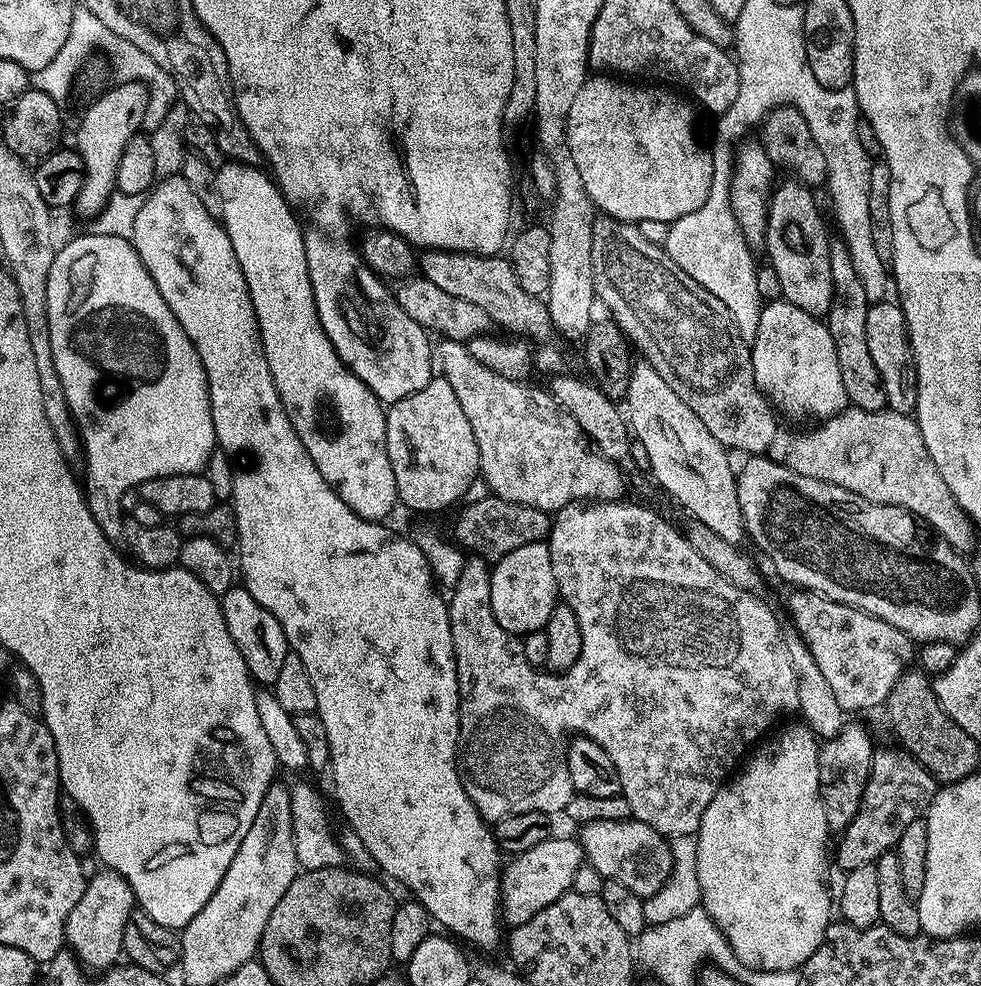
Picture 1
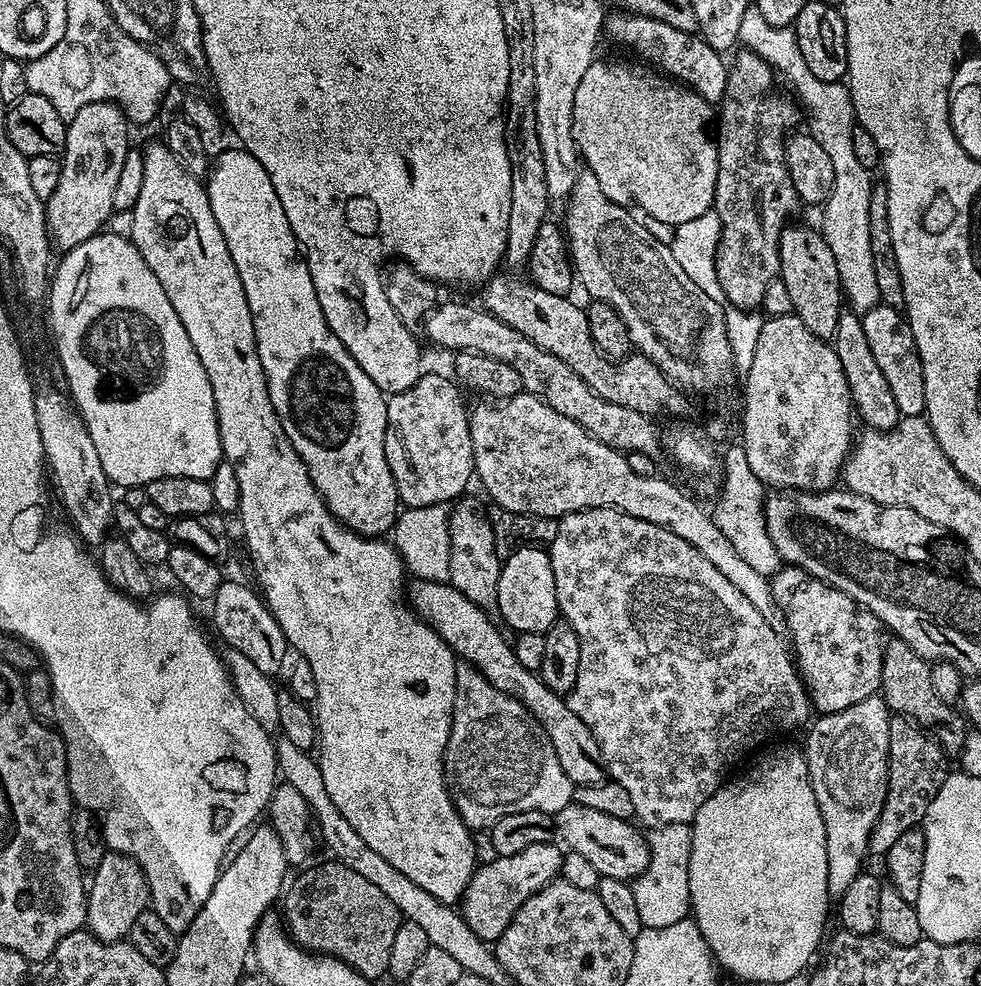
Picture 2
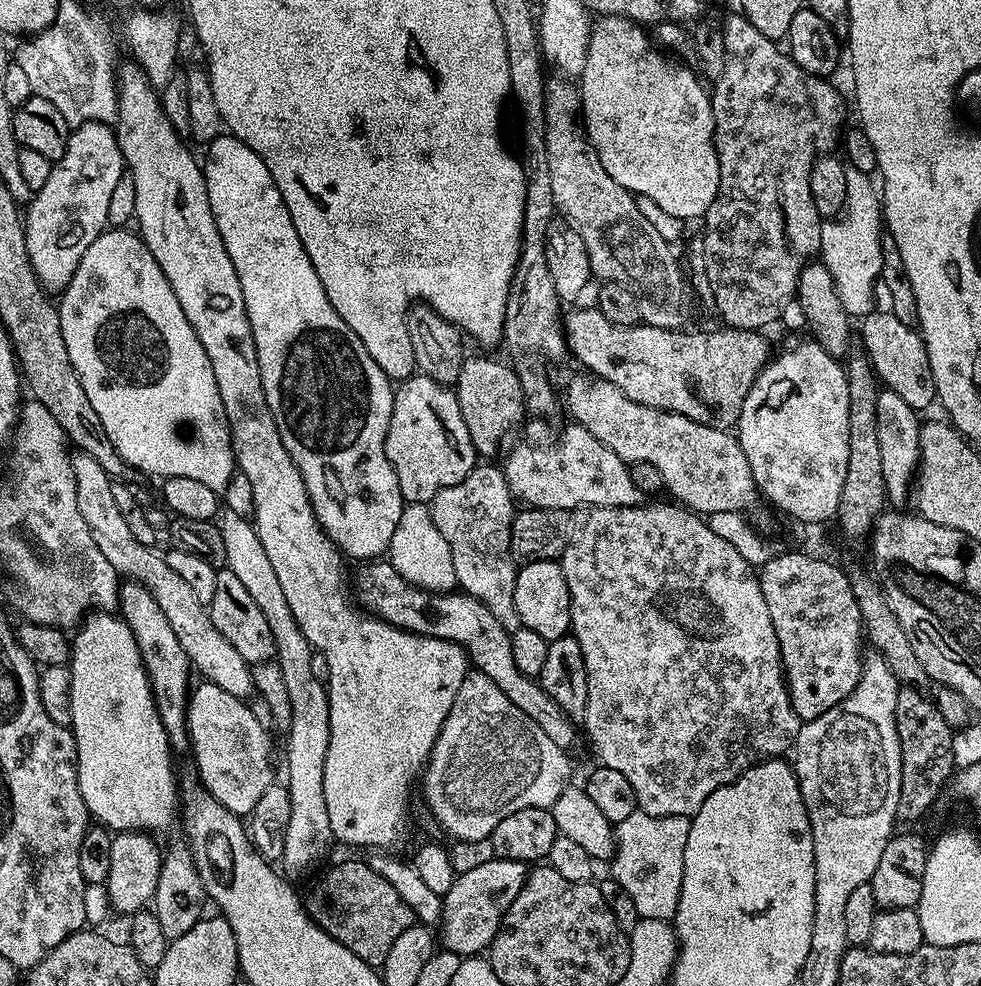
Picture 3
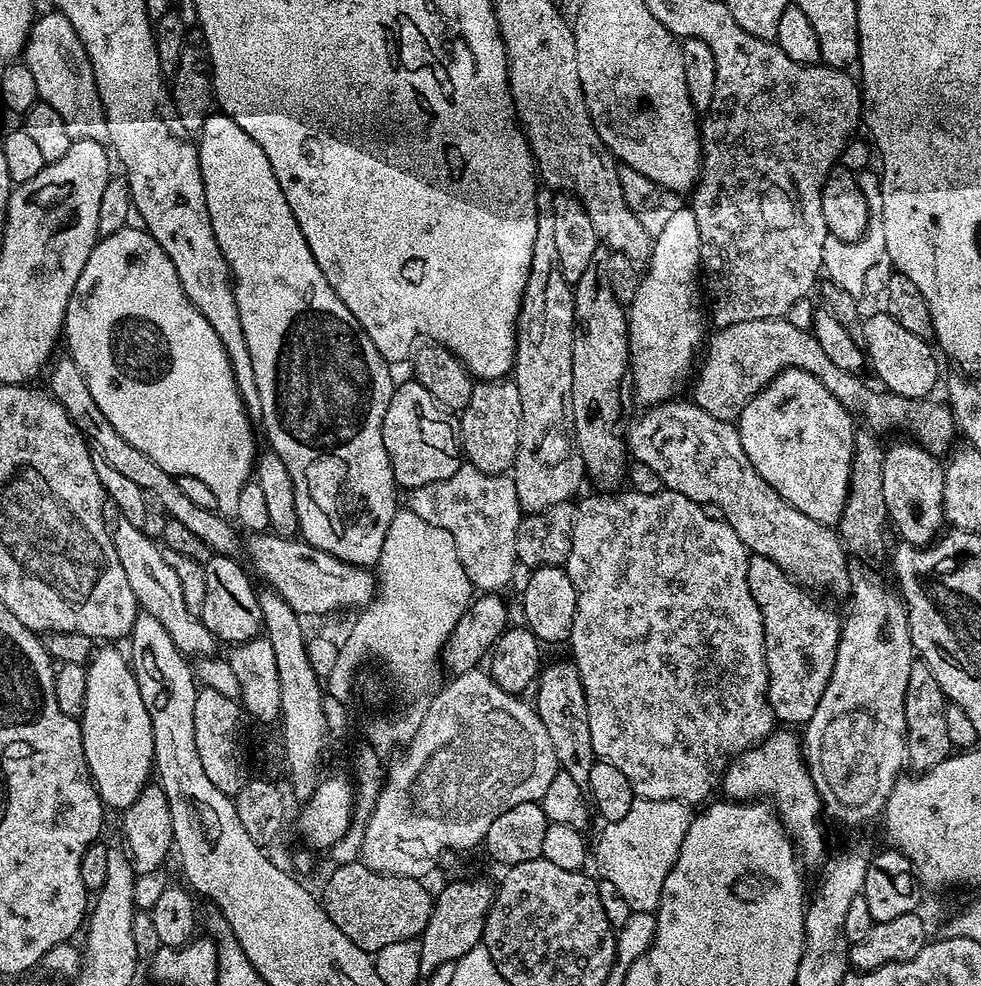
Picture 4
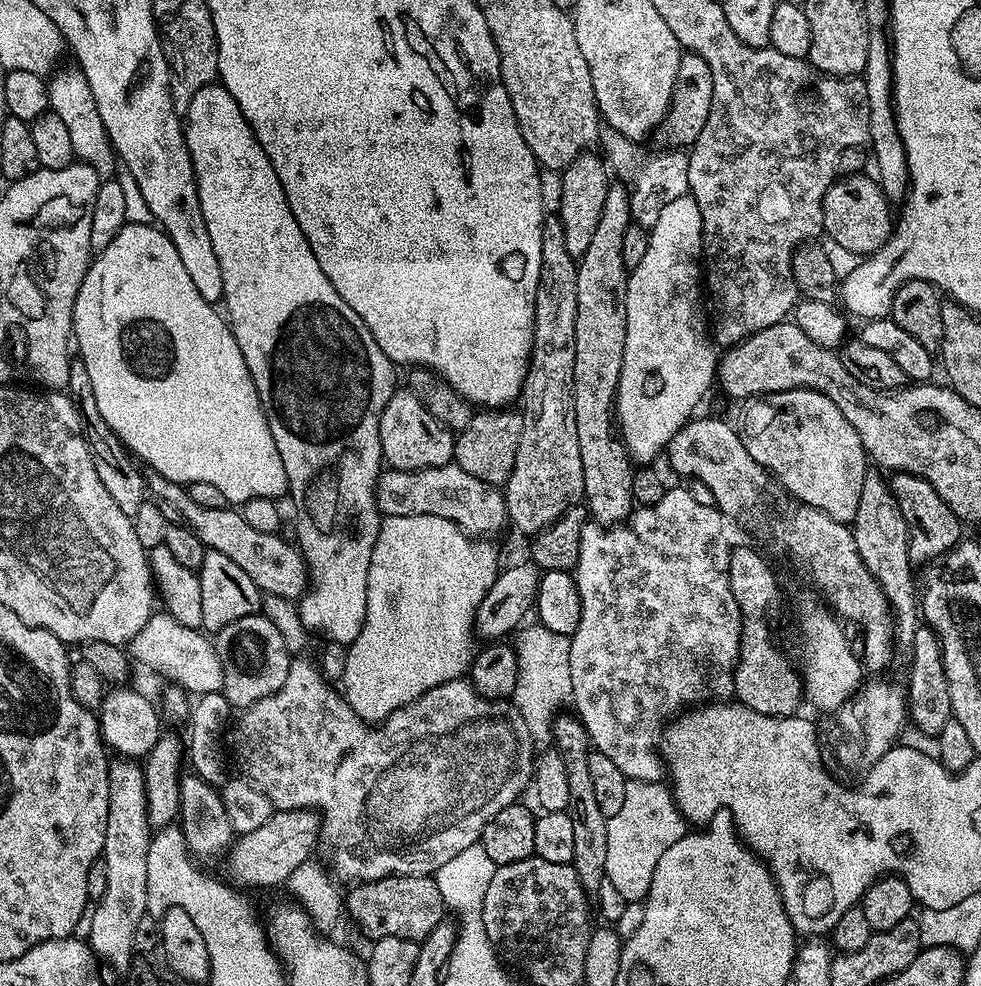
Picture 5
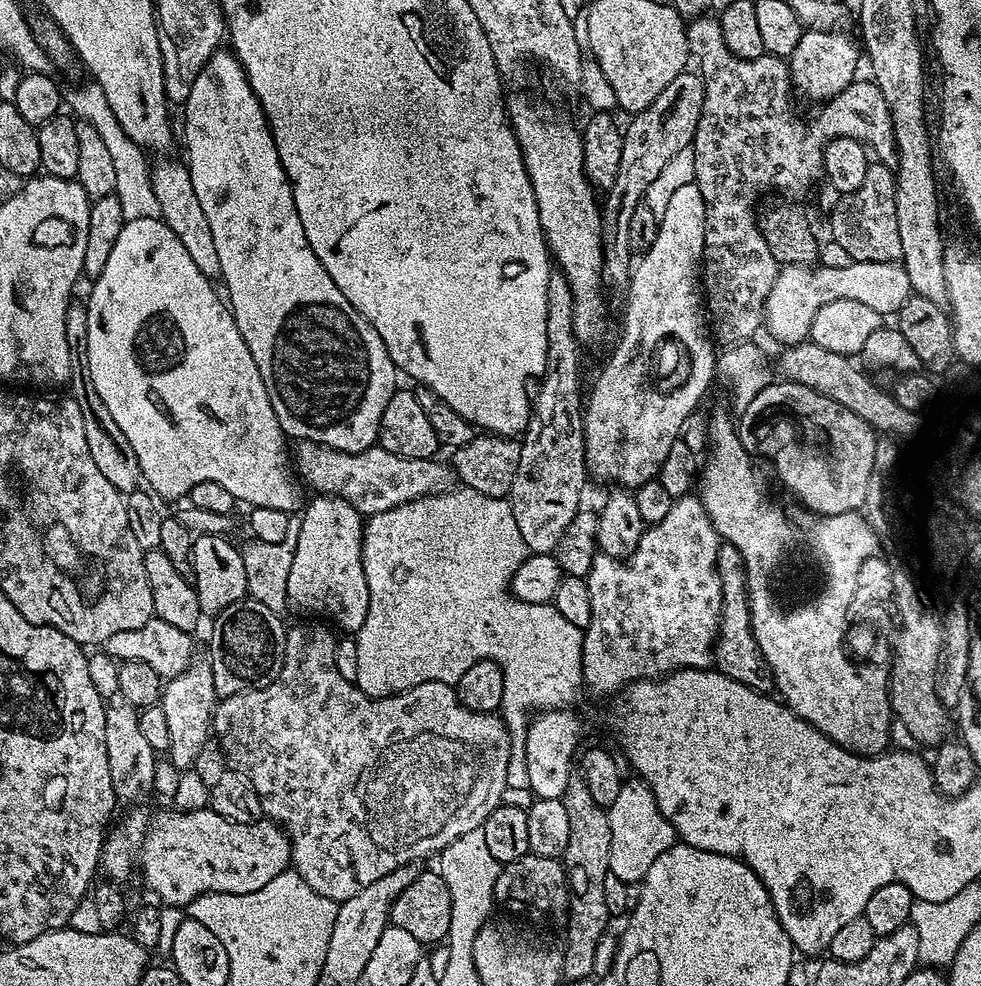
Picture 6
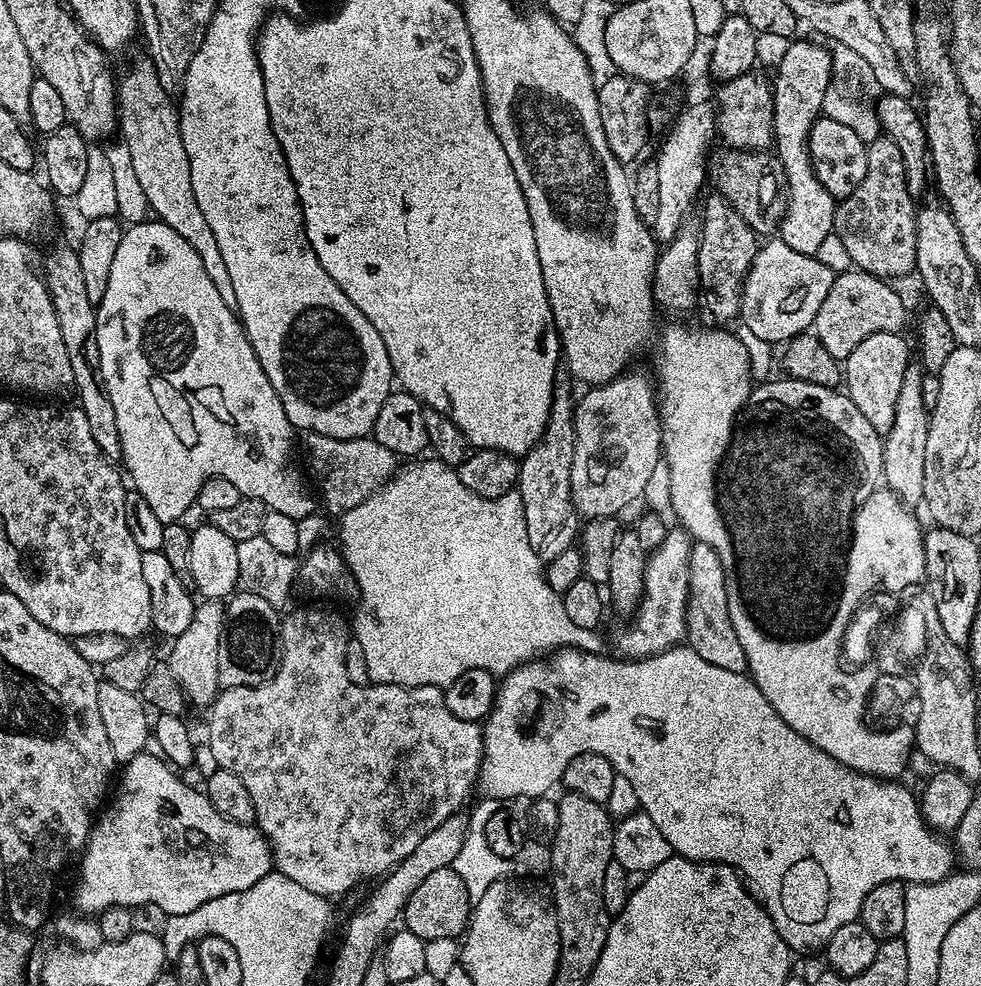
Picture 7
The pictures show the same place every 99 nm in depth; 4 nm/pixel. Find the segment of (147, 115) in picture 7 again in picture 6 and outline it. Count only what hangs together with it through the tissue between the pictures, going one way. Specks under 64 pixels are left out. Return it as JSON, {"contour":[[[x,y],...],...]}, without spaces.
{"contour":[[[187,163],[160,164],[150,172],[154,198],[158,200],[161,214],[159,219],[164,221],[174,234],[178,234],[178,242],[186,246],[190,258],[204,277],[215,281],[220,274],[218,250],[214,246],[214,234],[210,234],[210,222],[206,222],[206,214],[198,203],[198,194],[194,194],[194,182],[190,182]]]}

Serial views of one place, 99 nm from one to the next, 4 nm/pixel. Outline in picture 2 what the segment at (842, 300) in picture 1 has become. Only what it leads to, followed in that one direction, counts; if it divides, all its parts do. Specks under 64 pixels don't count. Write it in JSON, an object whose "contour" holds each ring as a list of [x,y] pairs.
{"contour":[[[851,310],[841,311],[838,318],[838,330],[834,337],[834,347],[838,362],[842,362],[842,374],[846,374],[846,386],[852,399],[852,406],[857,417],[865,421],[867,427],[876,428],[879,432],[888,432],[899,425],[902,417],[890,394],[890,386],[882,374],[878,362],[874,362],[874,353],[870,351],[870,342],[866,342],[864,321]]]}

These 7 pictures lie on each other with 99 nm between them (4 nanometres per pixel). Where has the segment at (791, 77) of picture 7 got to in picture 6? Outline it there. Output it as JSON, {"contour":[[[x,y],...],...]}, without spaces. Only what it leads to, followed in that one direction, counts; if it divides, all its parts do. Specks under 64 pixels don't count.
{"contour":[[[804,30],[798,38],[798,46],[794,46],[791,56],[787,57],[788,73],[792,75],[792,87],[808,100],[823,102],[837,96],[846,86],[857,79],[856,67],[862,64],[862,52],[847,36],[844,30]]]}

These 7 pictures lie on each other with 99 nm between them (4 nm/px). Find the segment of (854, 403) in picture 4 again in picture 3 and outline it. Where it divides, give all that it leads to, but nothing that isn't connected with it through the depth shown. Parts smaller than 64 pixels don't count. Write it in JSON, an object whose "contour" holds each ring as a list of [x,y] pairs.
{"contour":[[[595,306],[580,307],[569,307],[562,316],[569,353],[573,357],[576,355],[578,363],[585,364],[588,367],[585,369],[591,375],[618,386],[618,390],[622,390],[622,394],[626,394],[626,398],[634,402],[654,406],[658,410],[677,412],[706,426],[728,430],[739,421],[746,394],[770,359],[768,340],[760,330],[720,326],[717,332],[712,332],[709,336],[704,332],[683,336],[683,331],[655,328],[643,322],[637,322],[631,328],[623,328],[612,324],[610,318],[606,318],[606,314],[602,314]]]}

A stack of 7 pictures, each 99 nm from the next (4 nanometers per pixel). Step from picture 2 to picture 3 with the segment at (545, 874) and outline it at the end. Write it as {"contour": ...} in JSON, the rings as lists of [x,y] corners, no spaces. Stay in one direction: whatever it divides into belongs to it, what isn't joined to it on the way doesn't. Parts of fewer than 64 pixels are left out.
{"contour":[[[491,859],[466,869],[461,876],[453,875],[450,890],[442,894],[438,940],[447,951],[457,952],[461,958],[475,957],[492,947],[506,910],[518,898],[518,890],[522,890],[530,871],[521,860]]]}

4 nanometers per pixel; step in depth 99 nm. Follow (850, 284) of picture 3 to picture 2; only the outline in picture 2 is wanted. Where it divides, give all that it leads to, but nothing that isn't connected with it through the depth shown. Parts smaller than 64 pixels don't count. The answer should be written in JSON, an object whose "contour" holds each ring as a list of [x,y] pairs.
{"contour":[[[749,10],[742,18],[739,43],[747,51],[762,57],[773,73],[779,79],[781,76],[796,91],[794,96],[806,117],[806,124],[808,120],[807,131],[814,138],[814,142],[818,142],[818,146],[822,146],[822,150],[826,150],[826,155],[830,157],[830,163],[834,166],[834,190],[830,190],[827,200],[822,205],[824,217],[821,218],[820,224],[818,223],[818,228],[824,237],[826,246],[830,246],[830,254],[834,254],[834,262],[838,262],[838,278],[847,307],[857,314],[868,312],[875,304],[880,303],[878,281],[874,275],[874,257],[870,255],[870,194],[874,177],[866,166],[859,164],[857,156],[854,155],[854,130],[858,125],[848,85],[844,82],[827,84],[814,78],[814,74],[810,74],[810,66],[806,66],[806,58],[802,58],[802,50],[798,50],[795,27],[770,26],[770,22],[766,22],[766,18],[762,18],[762,14],[758,14],[754,10]]]}

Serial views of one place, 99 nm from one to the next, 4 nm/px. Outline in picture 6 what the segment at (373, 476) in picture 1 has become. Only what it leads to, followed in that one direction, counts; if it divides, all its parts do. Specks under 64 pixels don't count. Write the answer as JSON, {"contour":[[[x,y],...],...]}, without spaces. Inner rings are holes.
{"contour":[[[217,50],[202,66],[198,78],[194,78],[194,86],[190,86],[190,94],[182,105],[184,111],[184,152],[190,182],[194,182],[194,194],[198,194],[198,203],[206,214],[206,222],[210,222],[210,234],[214,234],[214,246],[218,250],[220,263],[219,279],[224,280],[223,291],[227,303],[232,310],[232,317],[250,350],[254,354],[254,362],[258,366],[258,374],[262,374],[262,382],[266,382],[266,394],[270,394],[270,406],[274,406],[274,414],[278,414],[278,426],[282,426],[285,437],[299,442],[309,440],[314,444],[325,444],[339,452],[361,452],[377,443],[382,422],[382,410],[386,410],[386,402],[398,390],[396,363],[390,358],[382,338],[378,338],[378,330],[346,302],[342,290],[334,286],[334,278],[326,274],[322,262],[310,250],[310,242],[306,242],[306,230],[302,230],[302,218],[298,218],[298,210],[294,210],[294,194],[290,182],[286,178],[286,170],[278,158],[278,150],[274,146],[274,138],[268,129],[268,120],[260,108],[248,80],[244,76],[244,67],[237,62],[235,55],[228,50]],[[316,494],[313,497],[302,508],[296,549],[286,585],[288,603],[293,609],[317,612],[320,615],[317,617],[323,618],[341,633],[355,634],[366,622],[366,610],[370,606],[370,590],[366,586],[362,566],[365,521],[360,512],[340,496]]]}

